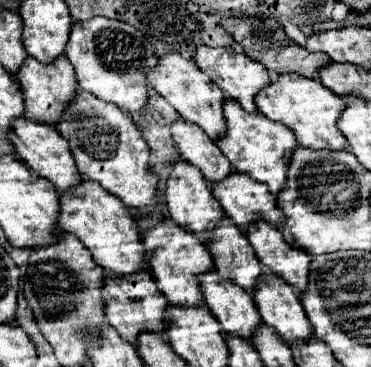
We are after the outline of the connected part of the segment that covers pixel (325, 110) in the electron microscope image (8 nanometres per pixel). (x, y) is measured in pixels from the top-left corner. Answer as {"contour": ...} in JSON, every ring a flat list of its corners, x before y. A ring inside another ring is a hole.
{"contour":[[283,74,273,76,271,84,265,86,257,98,255,104,261,114,265,114,269,120,285,124,293,130,299,146,311,148,311,150,347,150,347,138,337,128,337,120,345,110,345,100,331,90,327,90,319,80,303,78,299,74]]}

